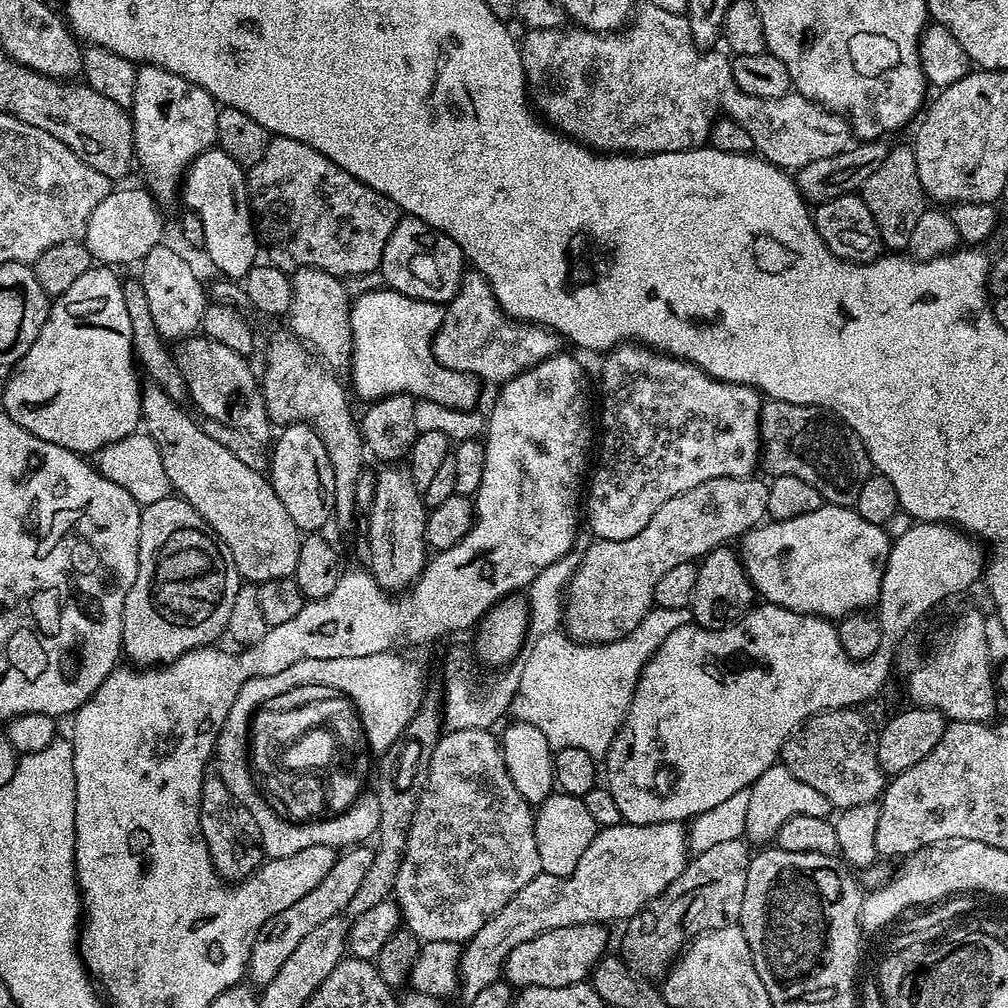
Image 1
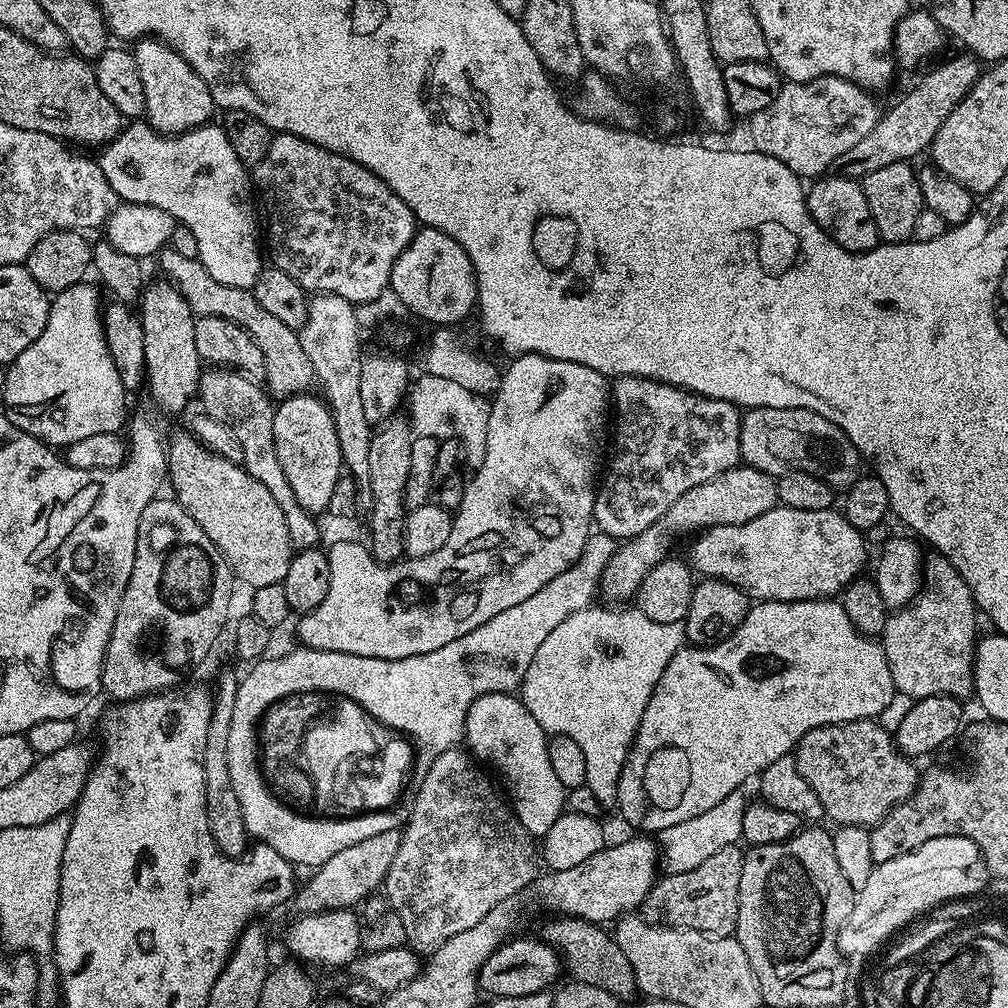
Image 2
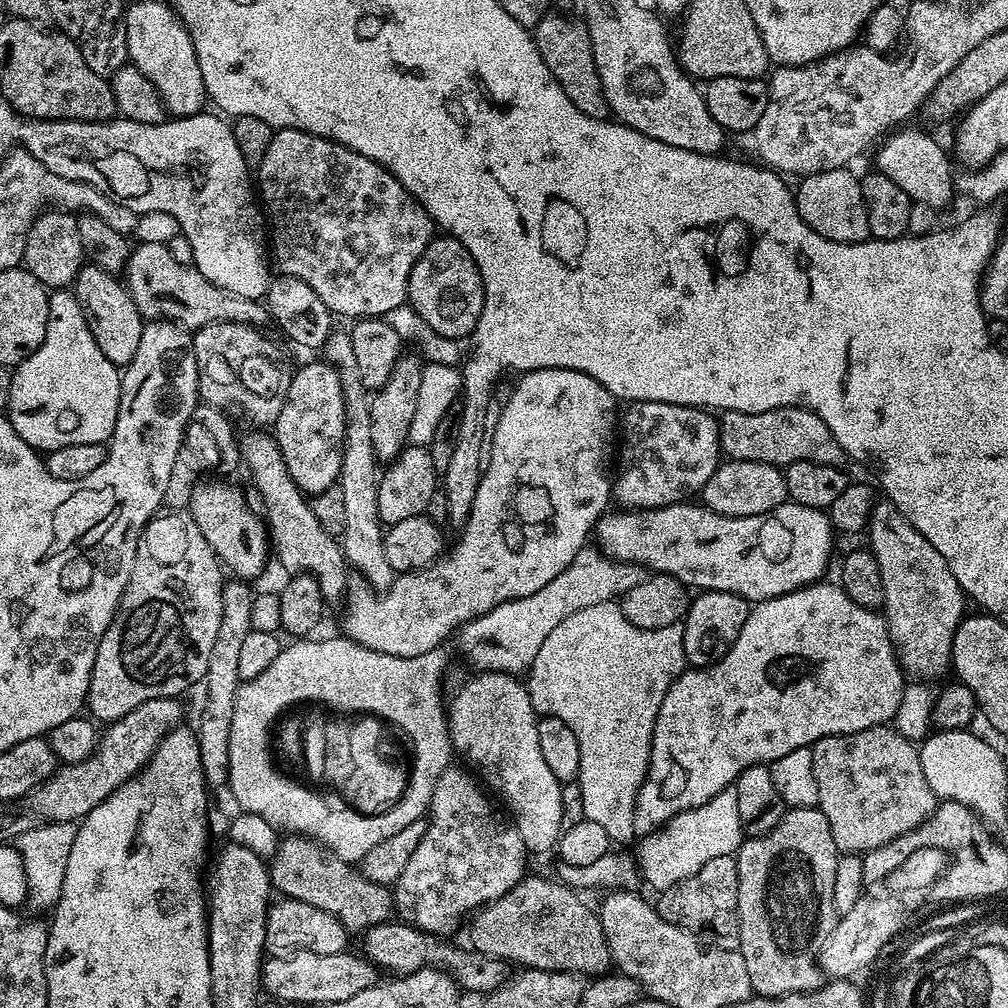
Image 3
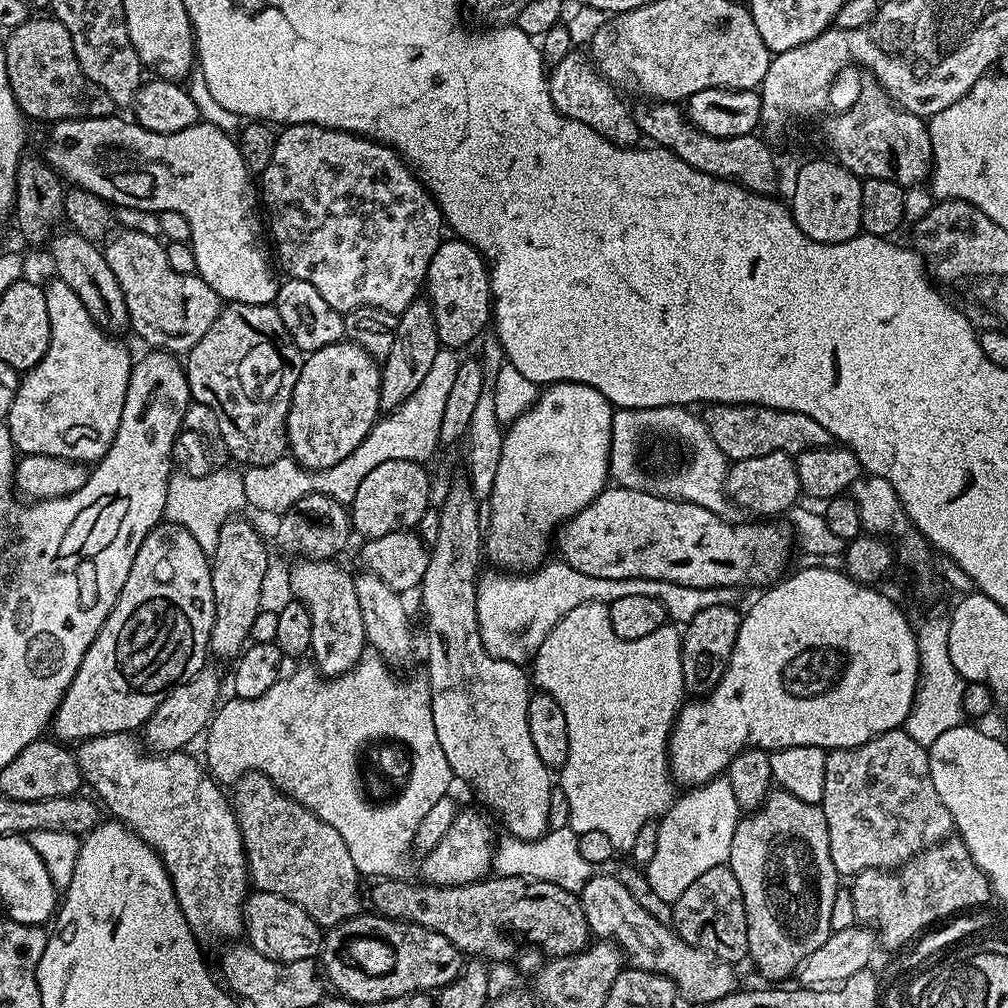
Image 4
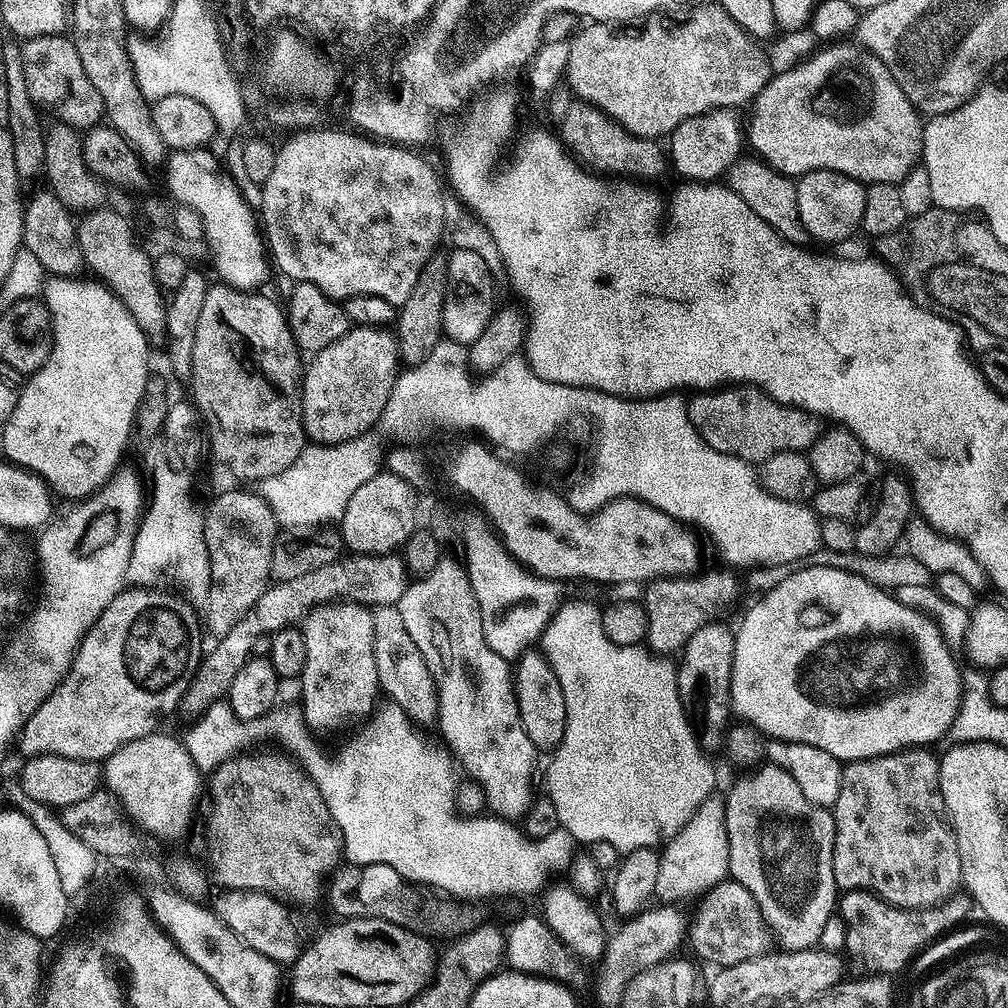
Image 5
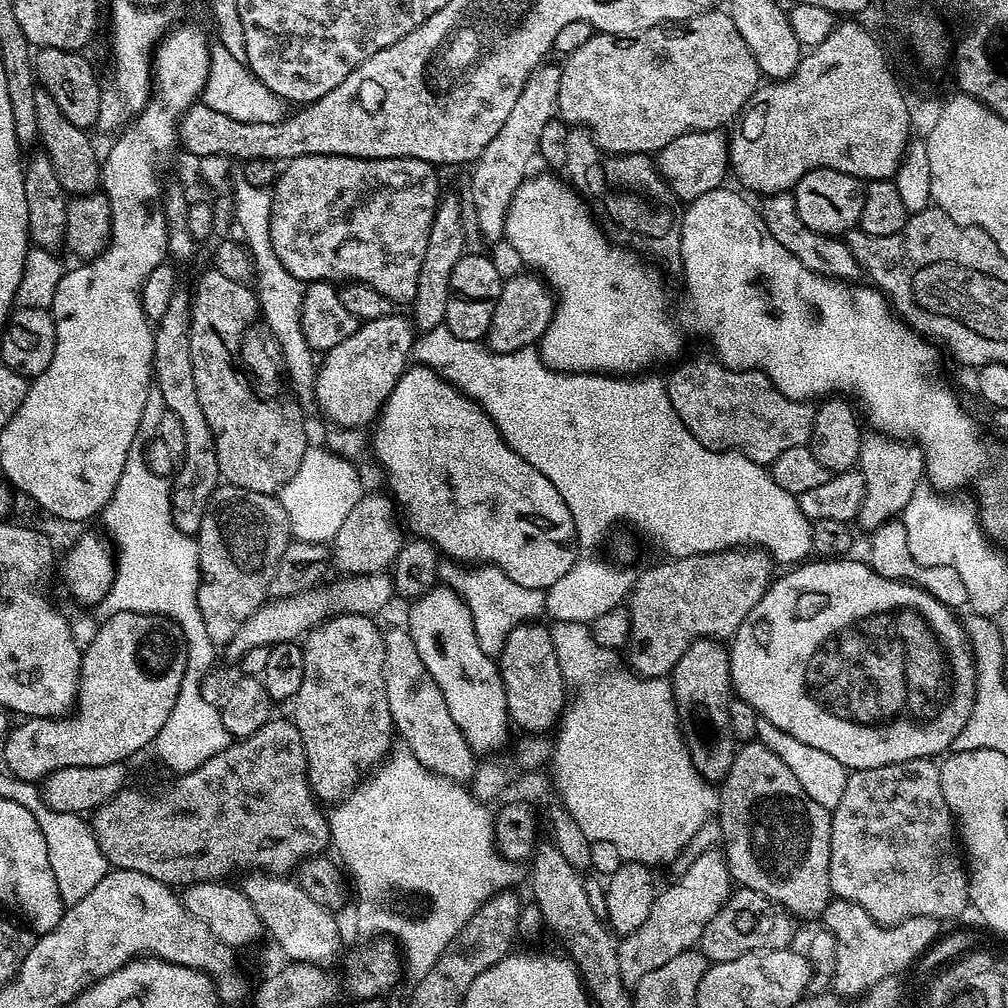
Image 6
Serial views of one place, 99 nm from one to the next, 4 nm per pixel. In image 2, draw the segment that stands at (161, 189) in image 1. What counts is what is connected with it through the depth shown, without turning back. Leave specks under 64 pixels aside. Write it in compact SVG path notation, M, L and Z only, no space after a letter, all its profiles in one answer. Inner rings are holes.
M155 38L135 41L131 53L134 62L138 62L138 75L142 78L142 90L146 93L144 116L156 131L165 134L188 132L191 128L200 128L213 119L214 105L210 90L206 82L198 78L190 62L182 58L182 54Z

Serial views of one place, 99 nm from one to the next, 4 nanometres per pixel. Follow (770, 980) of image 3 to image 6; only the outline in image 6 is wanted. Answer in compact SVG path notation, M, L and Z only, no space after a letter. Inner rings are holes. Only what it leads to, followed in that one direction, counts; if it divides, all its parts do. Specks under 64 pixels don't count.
M744 742L737 747L734 762L718 791L720 840L733 881L762 894L784 911L791 912L793 917L823 917L828 901L833 899L830 886L831 811L818 806L818 802L814 802L810 794L802 790L798 778L794 778L794 773L786 767L786 762L782 762L774 750L759 742Z

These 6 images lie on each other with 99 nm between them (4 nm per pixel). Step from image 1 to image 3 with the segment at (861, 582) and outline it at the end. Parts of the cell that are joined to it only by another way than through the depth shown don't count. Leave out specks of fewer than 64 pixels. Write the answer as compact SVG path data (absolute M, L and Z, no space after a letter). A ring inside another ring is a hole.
M681 502L679 504L671 504L670 506L662 506L661 508L641 508L639 510L624 510L615 512L609 511L596 521L594 529L594 540L601 552L606 556L611 556L614 560L623 560L629 564L640 564L643 568L648 569L649 573L659 574L662 576L672 576L678 581L692 590L703 590L706 592L729 592L735 596L741 596L743 600L749 602L759 602L761 600L773 600L782 594L790 594L799 588L805 588L807 584L815 584L825 579L824 571L828 568L828 559L834 556L834 529L831 520L828 519L827 511L819 508L811 508L810 506L802 506L785 502L779 504L774 510L770 510L766 514L750 514L749 516L723 516L717 512L711 512L710 509L704 507L703 503Z

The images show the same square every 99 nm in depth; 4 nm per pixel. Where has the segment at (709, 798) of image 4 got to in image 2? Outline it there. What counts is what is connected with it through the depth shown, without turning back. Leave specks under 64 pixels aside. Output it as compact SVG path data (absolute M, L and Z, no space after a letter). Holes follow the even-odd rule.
M743 791L731 792L718 802L718 806L705 810L694 818L686 818L686 822L678 822L664 832L659 833L658 848L662 853L662 868L667 875L686 874L686 870L695 870L702 866L706 858L718 854L731 844L739 845L742 840L742 814L750 803L749 797L744 797Z

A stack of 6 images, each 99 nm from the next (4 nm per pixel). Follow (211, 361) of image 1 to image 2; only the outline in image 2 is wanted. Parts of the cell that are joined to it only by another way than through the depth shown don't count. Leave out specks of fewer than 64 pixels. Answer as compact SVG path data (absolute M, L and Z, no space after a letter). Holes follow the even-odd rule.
M209 367L200 373L198 404L200 400L201 406L204 407L201 408L203 415L214 418L214 422L222 422L222 426L226 426L226 430L230 430L230 434L238 438L238 446L242 446L240 464L270 490L271 497L282 508L293 549L317 547L321 543L320 528L316 525L317 517L307 512L302 506L298 506L298 498L294 498L294 490L290 490L290 482L286 474L282 474L282 462L278 462L278 450L274 446L276 410L273 401L269 393L252 380L255 379L251 375L235 368Z

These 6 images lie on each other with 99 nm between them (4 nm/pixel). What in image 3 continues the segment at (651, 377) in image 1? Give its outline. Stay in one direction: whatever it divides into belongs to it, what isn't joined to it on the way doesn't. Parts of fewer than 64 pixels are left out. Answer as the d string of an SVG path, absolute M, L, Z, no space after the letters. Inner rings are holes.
M632 402L627 405L628 413L623 413L624 445L619 445L618 474L613 481L613 499L630 510L641 508L661 508L685 501L691 494L699 493L710 475L720 463L720 426L717 417L700 408L687 408L670 402Z

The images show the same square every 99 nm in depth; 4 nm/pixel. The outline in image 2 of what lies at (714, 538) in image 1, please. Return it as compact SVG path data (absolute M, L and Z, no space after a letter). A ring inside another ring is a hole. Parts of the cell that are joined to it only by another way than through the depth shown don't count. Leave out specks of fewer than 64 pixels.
M747 466L730 468L724 473L710 478L709 481L702 482L701 485L686 490L686 494L682 494L682 498L678 498L678 502L674 502L674 506L670 506L666 510L666 514L662 514L662 518L658 518L656 524L652 524L646 530L642 530L642 534L638 534L635 539L625 539L617 547L616 552L612 555L612 561L608 563L608 568L600 579L599 595L601 597L605 596L608 599L605 601L608 602L631 601L642 586L642 578L646 578L646 574L650 574L652 567L658 562L662 562L671 553L668 551L672 548L672 539L675 536L684 536L687 532L699 534L704 529L713 528L719 524L750 522L750 518L758 518L758 514L766 514L766 510L777 507L777 504L775 479L767 476L762 470L754 470Z

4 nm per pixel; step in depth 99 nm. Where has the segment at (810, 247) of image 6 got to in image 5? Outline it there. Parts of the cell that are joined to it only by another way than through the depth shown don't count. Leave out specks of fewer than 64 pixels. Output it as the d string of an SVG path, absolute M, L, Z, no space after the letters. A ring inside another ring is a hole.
M744 154L727 168L726 186L734 190L734 194L738 194L738 198L742 198L742 202L746 202L746 206L750 206L750 210L754 210L754 214L758 214L758 218L762 218L762 222L769 224L779 236L791 244L804 246L809 243L808 231L802 226L798 214L798 194L793 177L783 176L755 155Z

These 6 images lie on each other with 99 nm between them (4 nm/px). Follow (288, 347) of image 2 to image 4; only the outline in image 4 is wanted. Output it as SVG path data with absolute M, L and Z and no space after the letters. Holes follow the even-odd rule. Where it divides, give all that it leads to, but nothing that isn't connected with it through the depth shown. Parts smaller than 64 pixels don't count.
M120 230L103 245L102 251L106 262L110 264L110 270L114 272L114 278L118 280L118 286L122 288L122 298L126 298L131 331L136 331L146 343L152 344L148 346L173 354L187 354L200 341L202 334L210 330L222 307L220 295L200 275L182 274L174 270L170 262L166 262L164 244L157 237Z

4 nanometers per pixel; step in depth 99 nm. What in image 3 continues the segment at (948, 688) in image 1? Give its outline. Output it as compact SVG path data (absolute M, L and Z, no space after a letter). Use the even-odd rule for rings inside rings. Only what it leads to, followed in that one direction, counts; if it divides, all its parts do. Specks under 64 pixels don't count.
M881 499L874 506L872 517L868 519L868 548L876 555L876 561L882 574L882 586L884 587L884 607L882 615L888 624L888 633L896 647L896 657L900 659L900 667L909 677L920 682L933 682L939 676L949 674L952 665L952 643L955 631L966 616L964 603L966 597L958 586L958 578L950 574L946 566L946 558L910 526L908 519L888 501Z

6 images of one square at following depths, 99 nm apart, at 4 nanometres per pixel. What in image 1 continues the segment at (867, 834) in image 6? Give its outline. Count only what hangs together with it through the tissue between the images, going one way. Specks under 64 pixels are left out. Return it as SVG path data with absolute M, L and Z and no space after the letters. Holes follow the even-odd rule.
M855 707L820 712L810 717L792 739L784 743L780 752L784 768L790 770L798 782L814 786L836 810L879 801L886 787L886 773L876 753L876 732L860 712L863 711Z

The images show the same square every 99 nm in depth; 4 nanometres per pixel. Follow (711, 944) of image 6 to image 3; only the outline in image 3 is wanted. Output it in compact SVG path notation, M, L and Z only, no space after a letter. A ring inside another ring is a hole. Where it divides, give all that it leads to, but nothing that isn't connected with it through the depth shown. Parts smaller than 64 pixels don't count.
M732 856L714 858L711 862L706 862L706 866L698 870L698 874L670 886L655 898L656 913L666 922L689 930L712 928L711 943L715 947L731 952L739 949L738 870Z

